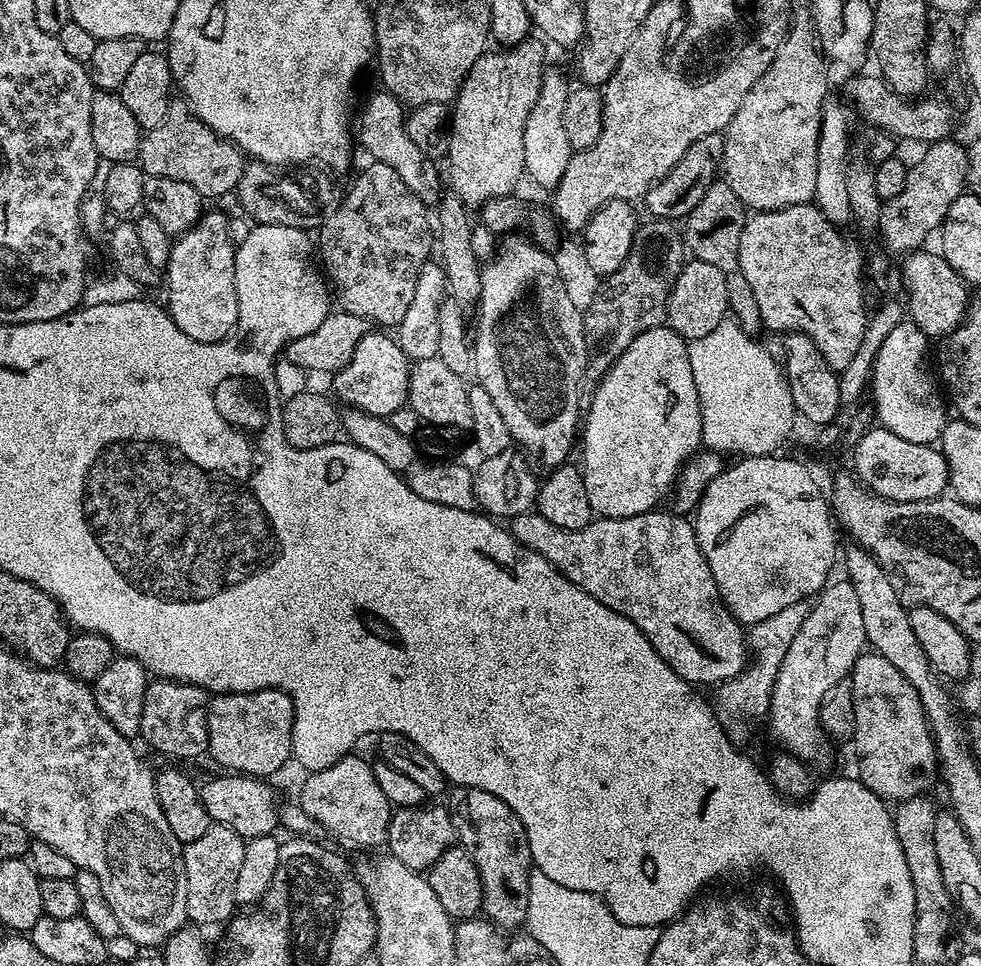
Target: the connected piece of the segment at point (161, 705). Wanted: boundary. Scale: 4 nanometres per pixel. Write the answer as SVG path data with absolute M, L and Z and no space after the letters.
M156 678L146 690L146 702L142 706L142 726L140 736L156 752L164 756L173 756L173 761L192 760L195 756L204 756L208 750L208 702L210 696L196 684L183 684L181 680Z

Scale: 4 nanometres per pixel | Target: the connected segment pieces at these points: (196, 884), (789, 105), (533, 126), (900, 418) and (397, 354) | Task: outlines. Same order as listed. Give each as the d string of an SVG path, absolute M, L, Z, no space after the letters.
M214 824L202 838L183 845L186 866L186 910L188 920L197 926L220 924L232 919L237 911L234 886L238 882L238 869L242 866L245 837L239 836L225 824Z
M801 6L797 12L795 9L794 19L788 29L788 37L774 54L774 62L770 62L766 74L762 74L762 78L754 82L742 106L738 106L738 114L734 114L734 118L728 123L724 136L722 176L730 186L730 190L738 194L745 209L773 212L779 208L807 204L812 200L814 177L818 175L820 111L829 95L823 63L825 64L825 61L822 59L809 9Z
M545 71L534 110L530 110L530 118L526 118L524 171L527 179L532 179L534 183L548 188L547 190L555 189L562 174L566 174L566 166L574 151L566 138L566 126L562 126L562 110L566 106L569 91L570 83L568 84L567 78L562 73Z
M905 318L901 324L894 326L886 342L882 342L872 367L870 396L872 392L872 404L880 419L877 420L879 427L898 434L898 438L906 438L906 442L935 445L950 416L944 413L946 400L937 381L934 376L932 381L928 373L928 344L930 338L911 319Z
M368 330L365 331L362 342L354 346L350 362L346 362L346 366L335 373L336 392L345 400L348 408L357 408L371 416L386 418L408 403L409 371L410 361L393 337L384 330Z

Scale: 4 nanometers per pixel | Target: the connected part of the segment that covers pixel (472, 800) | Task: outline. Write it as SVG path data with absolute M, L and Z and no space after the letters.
M456 786L451 791L447 793L446 807L454 822L459 847L468 852L481 875L483 915L501 930L519 929L516 927L526 921L530 874L534 870L526 830L518 814L502 798L494 798L494 794L477 788Z

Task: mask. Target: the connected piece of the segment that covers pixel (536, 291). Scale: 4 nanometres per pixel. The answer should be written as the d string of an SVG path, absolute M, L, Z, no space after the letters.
M508 234L499 242L500 245L496 248L496 253L492 256L492 261L489 264L485 263L480 270L480 298L474 305L476 311L476 330L470 336L472 346L472 372L474 373L475 383L482 386L482 390L486 390L486 394L490 394L494 406L498 406L498 411L502 414L502 418L506 422L506 430L510 430L513 441L537 465L538 463L544 467L544 470L559 468L561 464L569 459L568 456L572 452L572 443L577 443L578 427L582 422L582 404L580 408L580 392L584 388L584 371L588 365L588 347L586 346L586 338L584 337L584 314L583 311L572 301L572 296L568 293L566 285L560 281L560 268L556 265L556 260L552 257L551 251L541 248L536 243L533 243L527 235Z

